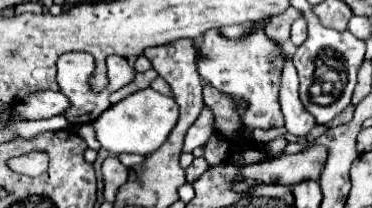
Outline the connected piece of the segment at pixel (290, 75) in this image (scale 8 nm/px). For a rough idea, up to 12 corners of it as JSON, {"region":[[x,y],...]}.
{"region":[[285,56],[279,102],[285,128],[305,138],[315,120],[301,106],[297,70]]}

